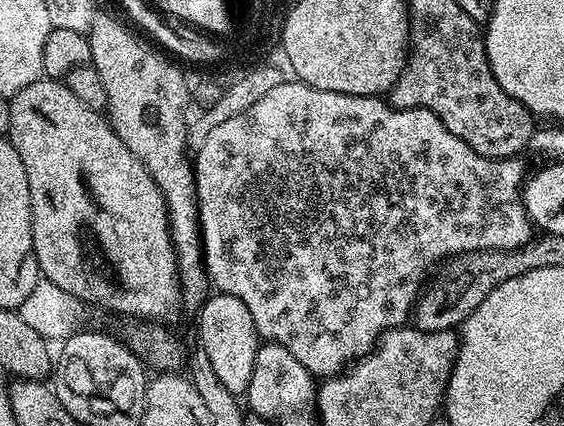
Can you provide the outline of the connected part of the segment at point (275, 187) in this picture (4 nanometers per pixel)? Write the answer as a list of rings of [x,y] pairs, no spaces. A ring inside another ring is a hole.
[[[284,80],[277,87],[271,88],[265,95],[261,96],[259,100],[255,100],[255,104],[251,104],[249,108],[239,112],[238,115],[210,125],[208,127],[210,129],[209,135],[202,140],[201,147],[197,150],[197,162],[195,158],[195,165],[192,167],[191,173],[195,179],[197,219],[200,222],[203,265],[208,281],[210,283],[213,281],[214,287],[212,289],[222,294],[235,296],[235,300],[243,300],[243,304],[247,304],[247,312],[251,312],[251,320],[255,320],[255,328],[262,339],[287,348],[287,352],[291,352],[291,356],[295,356],[295,360],[299,360],[299,364],[303,364],[303,368],[307,368],[310,374],[328,378],[340,374],[350,364],[362,358],[376,345],[381,334],[393,327],[404,326],[410,321],[411,315],[414,313],[414,303],[426,285],[427,275],[430,273],[429,266],[431,268],[436,267],[438,264],[445,262],[450,256],[465,254],[472,250],[519,250],[521,246],[527,244],[535,237],[535,227],[533,221],[529,218],[525,201],[521,195],[527,177],[527,169],[525,170],[524,164],[520,162],[522,160],[520,157],[488,158],[479,152],[475,152],[475,148],[471,148],[463,140],[459,140],[459,136],[455,136],[455,132],[448,130],[443,124],[443,120],[439,120],[439,116],[435,116],[435,112],[430,110],[420,110],[418,106],[410,110],[401,110],[398,106],[394,106],[377,96],[340,94],[334,90],[320,90],[300,80],[292,81]]]

